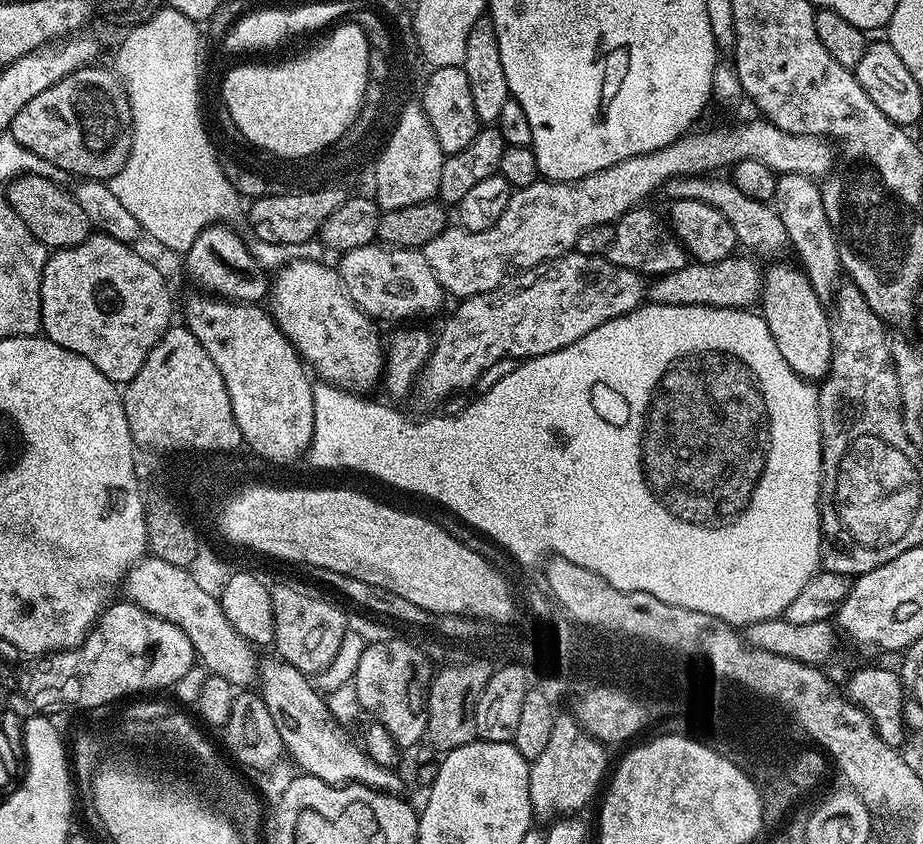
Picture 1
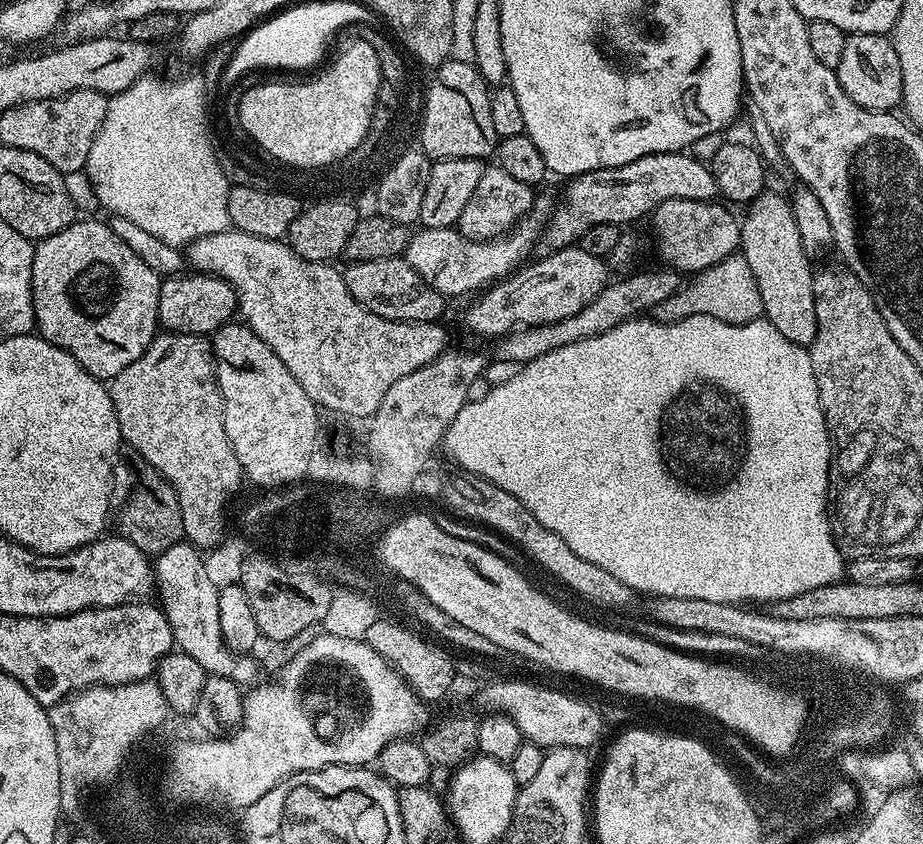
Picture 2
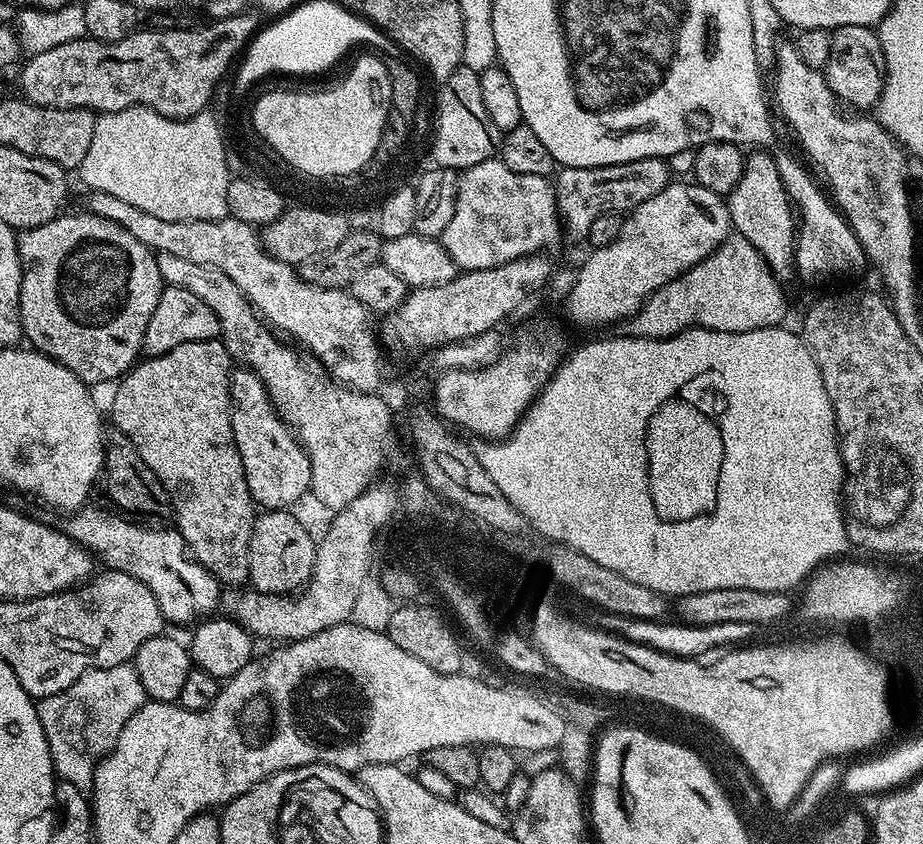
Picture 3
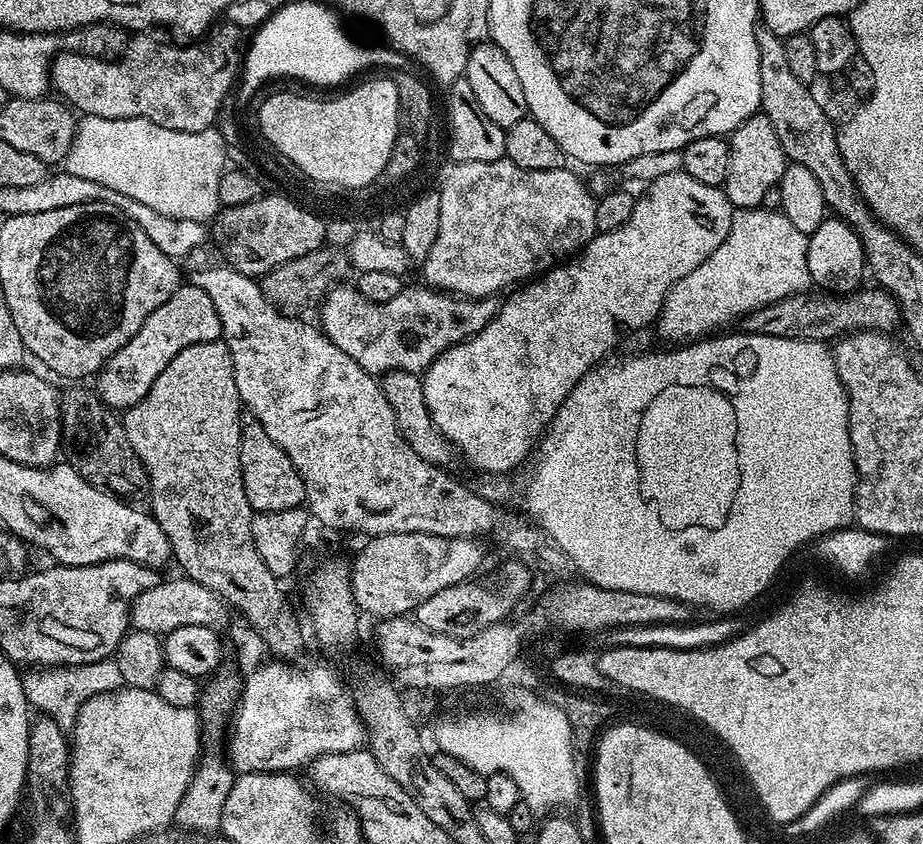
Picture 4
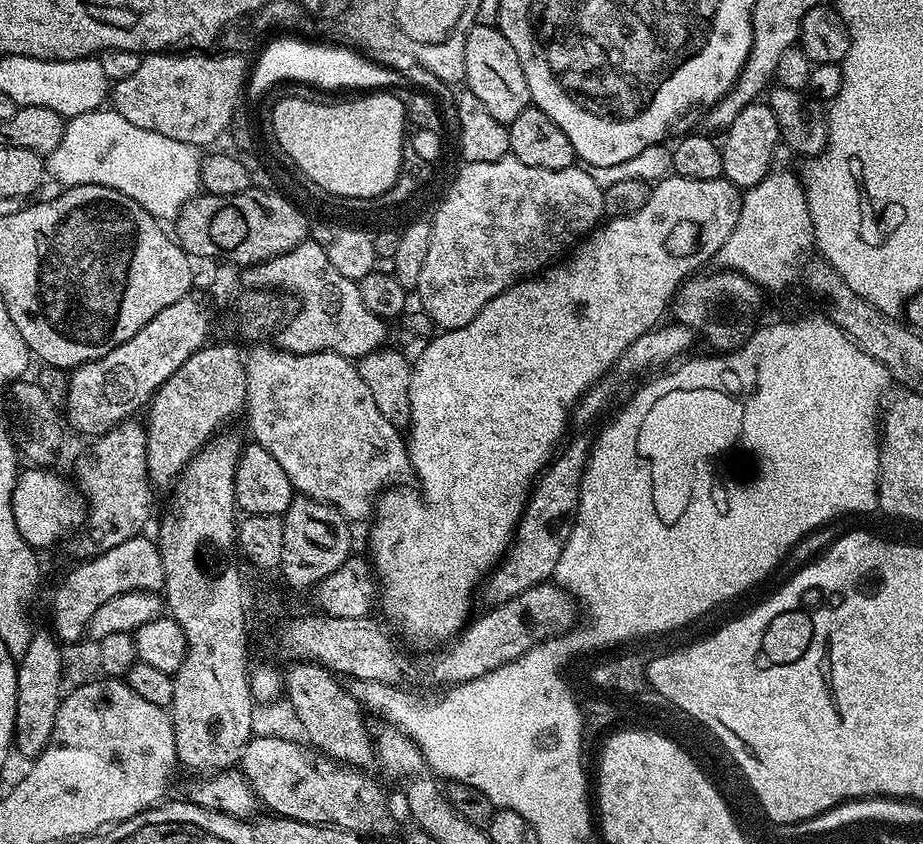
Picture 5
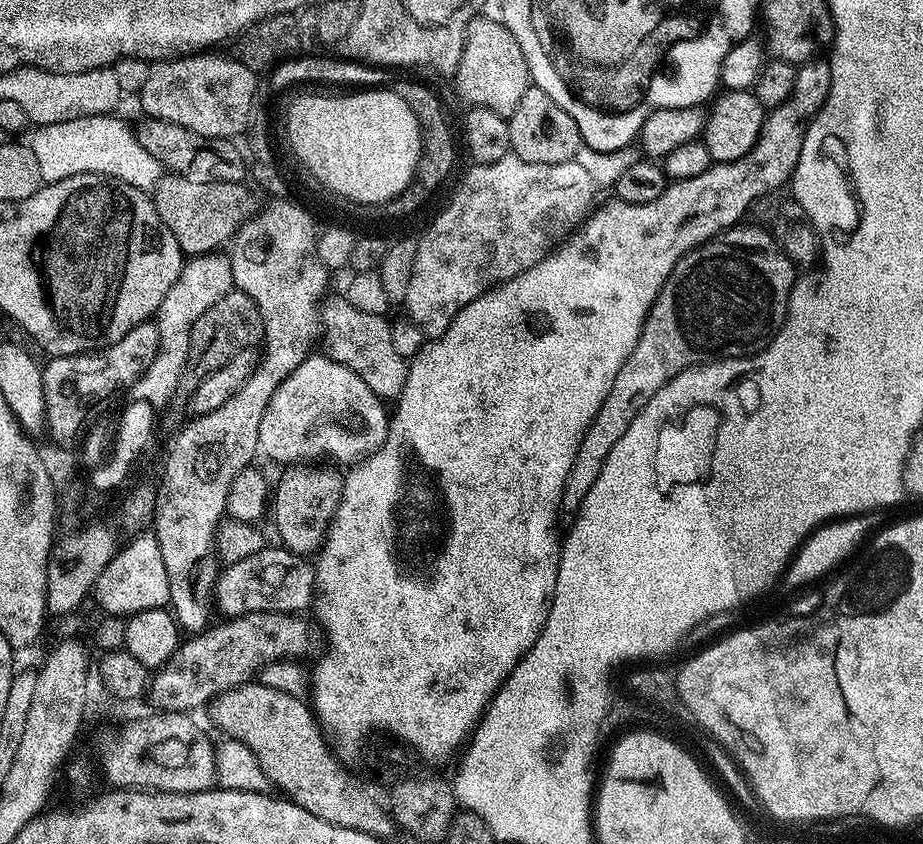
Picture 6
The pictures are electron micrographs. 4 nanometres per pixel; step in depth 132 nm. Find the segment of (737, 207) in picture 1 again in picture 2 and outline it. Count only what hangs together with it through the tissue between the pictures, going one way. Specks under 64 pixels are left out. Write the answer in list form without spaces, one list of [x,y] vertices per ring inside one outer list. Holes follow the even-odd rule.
[[[687,151],[683,152],[659,152],[653,156],[643,156],[634,162],[626,162],[622,166],[613,168],[599,168],[593,172],[583,172],[580,176],[571,177],[567,181],[568,189],[564,192],[564,201],[553,207],[547,224],[542,233],[542,244],[545,244],[549,253],[556,252],[560,248],[569,248],[575,245],[590,230],[590,226],[602,226],[603,224],[618,224],[632,226],[635,220],[640,220],[655,212],[662,202],[671,200],[693,200],[694,202],[715,201],[718,193],[714,174],[711,167],[703,160],[695,160]]]

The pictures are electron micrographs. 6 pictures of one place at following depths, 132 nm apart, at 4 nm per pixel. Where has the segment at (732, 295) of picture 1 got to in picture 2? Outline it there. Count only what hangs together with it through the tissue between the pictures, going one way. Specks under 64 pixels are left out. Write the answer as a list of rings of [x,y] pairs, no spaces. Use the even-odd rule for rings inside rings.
[[[659,266],[660,268],[648,268],[637,270],[631,274],[621,275],[604,285],[597,297],[588,306],[584,306],[576,314],[562,321],[550,322],[546,325],[536,325],[533,328],[521,328],[503,337],[494,352],[495,359],[506,362],[518,362],[521,366],[528,364],[534,358],[542,358],[550,350],[558,350],[562,346],[570,346],[579,340],[594,338],[598,334],[606,334],[619,324],[625,324],[627,320],[634,320],[651,313],[659,303],[664,303],[671,295],[682,287],[681,273],[675,268]]]

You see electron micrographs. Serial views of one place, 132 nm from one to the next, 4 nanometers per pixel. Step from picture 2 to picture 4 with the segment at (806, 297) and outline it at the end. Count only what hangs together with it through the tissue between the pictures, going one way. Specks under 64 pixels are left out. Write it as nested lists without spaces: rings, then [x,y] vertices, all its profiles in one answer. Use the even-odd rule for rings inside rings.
[[[763,114],[746,118],[746,122],[731,132],[727,141],[730,146],[730,170],[722,186],[726,198],[736,210],[761,207],[764,199],[773,195],[789,163],[788,155],[782,150],[782,142],[778,142],[778,134],[774,134],[774,126],[770,126],[770,118]]]

